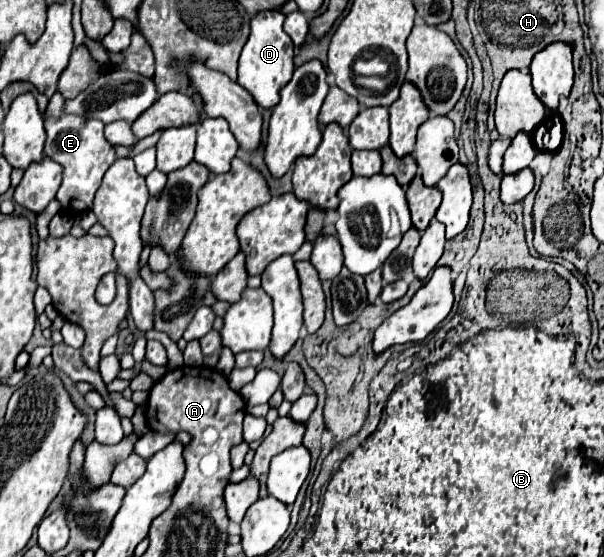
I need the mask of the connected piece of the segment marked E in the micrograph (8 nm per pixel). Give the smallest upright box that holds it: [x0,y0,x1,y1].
[45,94,117,216]

